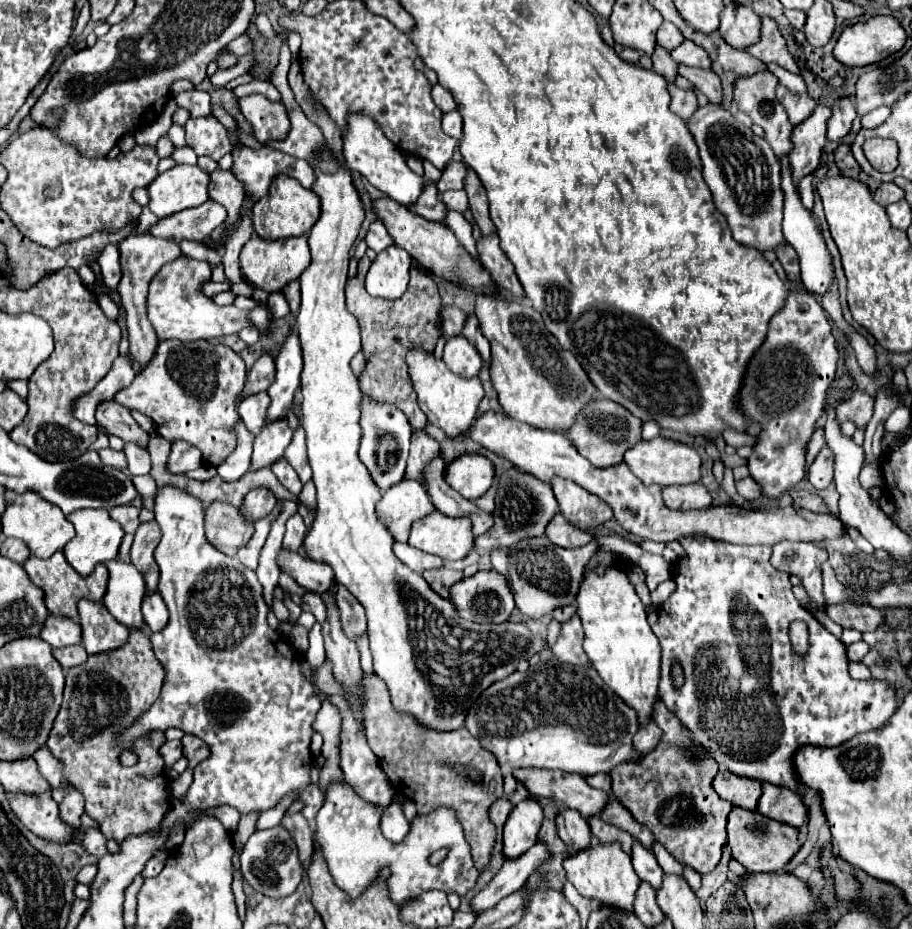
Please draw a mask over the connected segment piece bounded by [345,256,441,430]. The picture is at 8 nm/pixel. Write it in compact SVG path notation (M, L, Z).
M369 258L359 260L359 274L355 280L349 280L345 286L347 310L359 320L361 326L361 344L367 358L367 368L361 374L361 390L373 396L379 402L395 404L405 412L409 424L413 428L423 428L427 424L425 412L417 404L417 392L413 388L413 380L409 376L409 366L405 362L407 352L411 348L421 348L423 352L433 352L439 340L439 332L435 328L435 320L439 316L441 298L437 292L437 284L425 270L411 270L411 280L407 292L397 300L373 298L367 294L363 280L369 270Z

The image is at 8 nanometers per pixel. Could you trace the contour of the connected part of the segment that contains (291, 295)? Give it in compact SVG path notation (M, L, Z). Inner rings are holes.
M299 280L289 282L289 284L283 288L283 294L285 294L285 298L287 298L289 306L291 306L291 314L297 316L297 312L299 312Z

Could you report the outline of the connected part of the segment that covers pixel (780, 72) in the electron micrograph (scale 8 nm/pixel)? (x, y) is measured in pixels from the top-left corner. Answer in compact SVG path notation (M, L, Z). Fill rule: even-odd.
M775 68L773 74L779 78L779 82L781 82L783 86L787 86L787 90L791 90L791 92L795 92L795 94L805 94L805 92L807 92L807 84L805 84L805 80L803 80L801 76L791 74L791 72L783 70L783 68Z

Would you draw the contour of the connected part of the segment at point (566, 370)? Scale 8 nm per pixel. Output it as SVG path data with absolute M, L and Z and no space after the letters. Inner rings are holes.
M477 294L475 316L479 318L483 336L491 342L491 382L505 414L535 428L565 434L575 414L597 398L595 386L587 380L575 354L559 348L539 312L517 300L507 300L499 294Z

